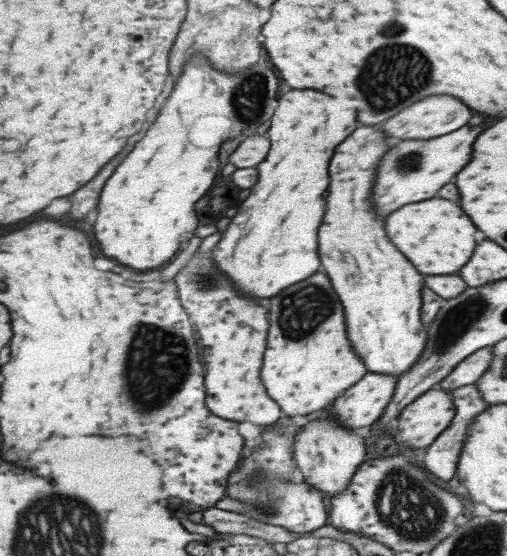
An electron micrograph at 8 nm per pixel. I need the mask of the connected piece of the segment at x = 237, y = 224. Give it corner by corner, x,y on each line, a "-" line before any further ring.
289,90
277,102
267,128
271,148
265,160
255,166
257,182
211,250
217,270
243,296
249,298
251,294
253,300
273,298
283,288
321,272
317,226
321,226
325,214
327,164
333,146
357,126
355,112
347,110
351,108
351,92
343,98
339,92
325,96
315,90

